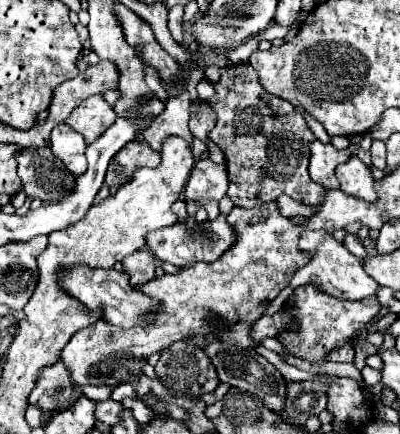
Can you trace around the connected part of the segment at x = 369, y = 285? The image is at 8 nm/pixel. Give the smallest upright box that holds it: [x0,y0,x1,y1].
[265,231,381,316]

